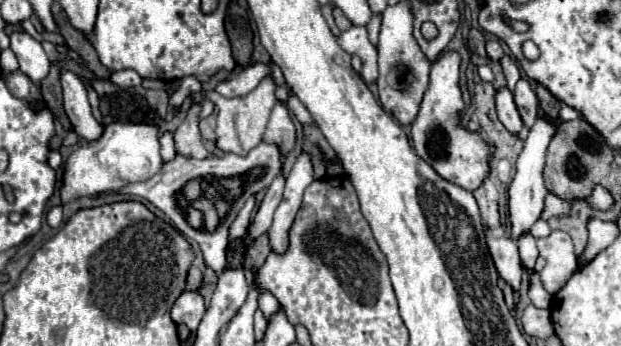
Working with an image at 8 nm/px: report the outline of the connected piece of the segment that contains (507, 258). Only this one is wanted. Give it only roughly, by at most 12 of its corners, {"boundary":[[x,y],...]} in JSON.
{"boundary":[[491,236],[487,246],[495,268],[517,290],[523,276],[517,244],[509,236]]}

